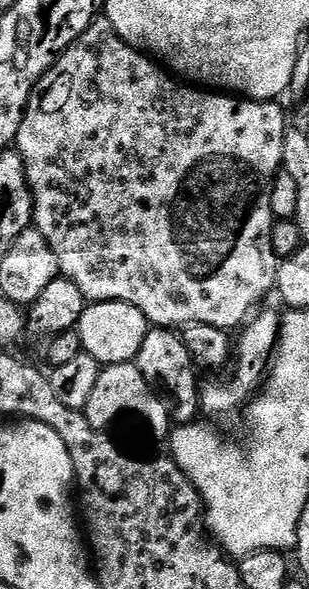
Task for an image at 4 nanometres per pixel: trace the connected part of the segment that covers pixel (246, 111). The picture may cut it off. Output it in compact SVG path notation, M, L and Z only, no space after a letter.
M104 17L95 19L80 37L76 37L76 41L72 41L72 45L68 45L66 52L58 56L34 86L20 121L16 150L26 166L26 180L30 182L34 198L33 230L39 231L44 241L48 241L52 253L56 253L59 272L78 286L87 304L120 301L140 309L146 320L156 327L185 329L199 323L229 332L241 328L265 304L262 302L266 294L269 291L271 294L278 286L280 262L272 249L272 229L276 220L270 197L274 179L283 170L284 137L288 130L286 111L280 104L183 85L151 56L126 44Z

